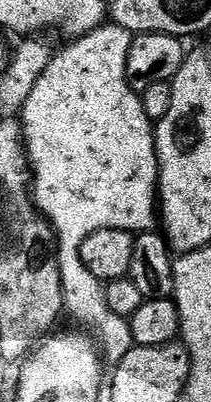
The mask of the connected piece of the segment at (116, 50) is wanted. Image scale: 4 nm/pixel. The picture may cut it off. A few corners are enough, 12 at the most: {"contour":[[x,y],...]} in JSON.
{"contour":[[133,33],[57,52],[22,110],[63,310],[112,365],[135,348],[82,262],[158,221]]}

